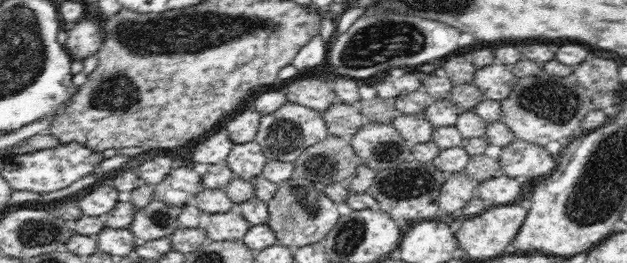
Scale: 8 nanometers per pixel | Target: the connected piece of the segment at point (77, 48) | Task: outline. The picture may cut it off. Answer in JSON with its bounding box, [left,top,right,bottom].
[64,19,103,61]

